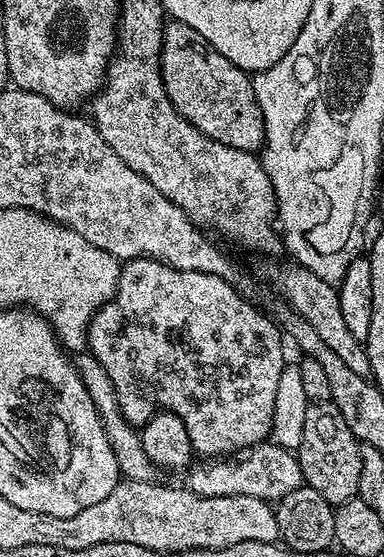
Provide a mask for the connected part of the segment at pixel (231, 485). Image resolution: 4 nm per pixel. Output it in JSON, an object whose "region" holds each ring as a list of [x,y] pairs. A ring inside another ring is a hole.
{"region":[[[264,443],[245,449],[238,454],[237,459],[211,459],[199,464],[203,465],[196,464],[186,474],[188,477],[185,485],[192,493],[202,497],[249,495],[253,499],[278,503],[282,497],[289,495],[289,491],[297,491],[305,483],[298,456],[292,450],[282,449],[274,443]]]}

